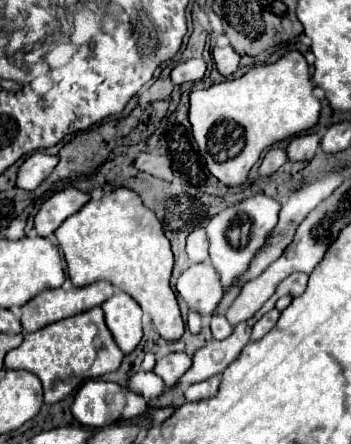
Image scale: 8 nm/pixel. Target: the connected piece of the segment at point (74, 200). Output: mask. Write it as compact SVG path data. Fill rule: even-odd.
M74 187L54 193L40 207L40 211L34 219L34 229L38 231L40 237L52 235L62 225L64 219L68 219L70 215L80 211L88 201L90 201L90 193L84 193L84 191L74 189Z

